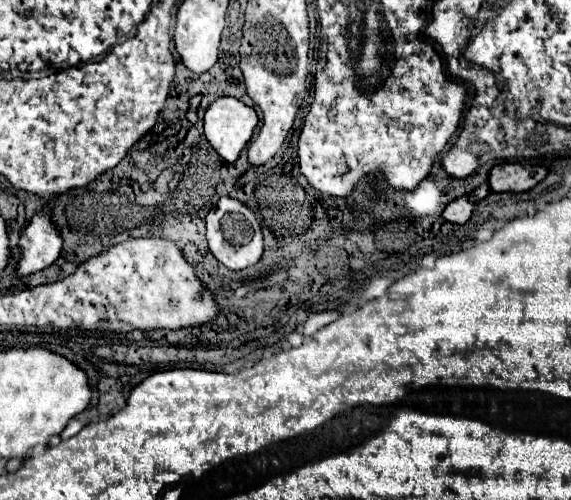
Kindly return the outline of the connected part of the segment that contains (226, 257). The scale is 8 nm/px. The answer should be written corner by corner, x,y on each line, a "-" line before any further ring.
219,198
217,206
207,212
205,224
207,224
209,250
221,264
225,264
231,270
243,270
259,262
263,254
261,226
257,222
257,216
245,204
233,198

